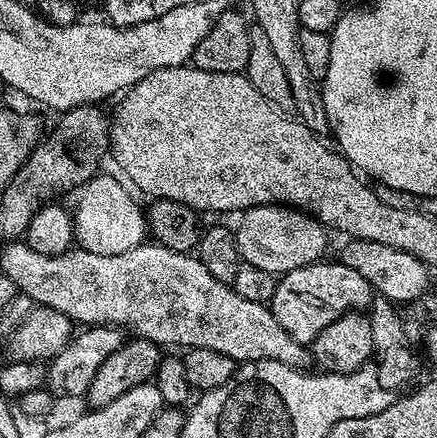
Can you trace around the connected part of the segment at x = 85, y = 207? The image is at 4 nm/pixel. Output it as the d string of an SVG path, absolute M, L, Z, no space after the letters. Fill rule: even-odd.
M99 172L80 186L74 195L74 198L76 197L75 206L73 205L74 241L78 249L101 256L117 256L117 252L129 252L129 248L137 248L148 241L149 231L144 207L142 205L139 207L135 203L136 195L122 181L120 182L111 174Z

